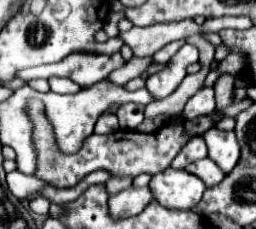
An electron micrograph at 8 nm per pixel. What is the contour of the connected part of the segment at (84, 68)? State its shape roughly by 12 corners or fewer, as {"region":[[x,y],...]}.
{"region":[[76,51],[36,69],[36,79],[68,77],[80,87],[124,65],[120,52]]}

